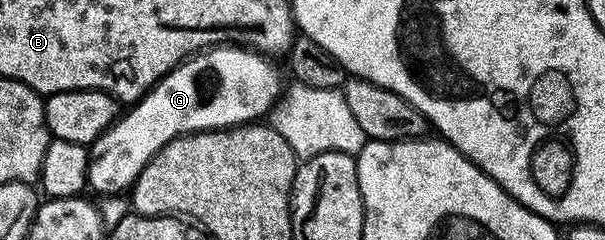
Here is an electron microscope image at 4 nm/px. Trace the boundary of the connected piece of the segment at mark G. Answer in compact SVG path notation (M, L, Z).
M215 46L199 52L188 60L177 64L158 81L137 104L126 113L119 115L98 137L89 145L88 155L90 165L86 171L86 183L92 189L110 196L113 192L122 192L131 187L147 162L154 157L168 142L177 136L189 136L192 132L212 132L224 128L237 128L243 124L258 122L278 104L284 92L282 76L273 59L263 53L255 52L241 46Z

